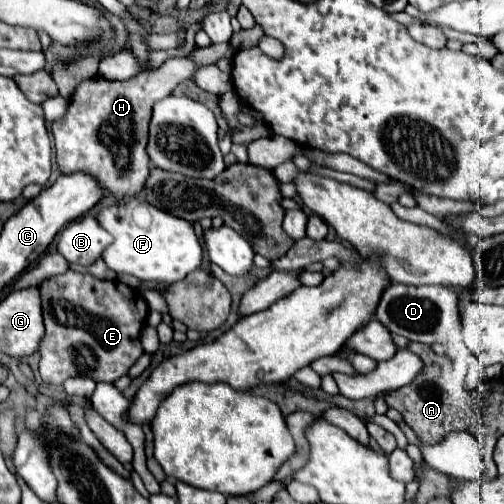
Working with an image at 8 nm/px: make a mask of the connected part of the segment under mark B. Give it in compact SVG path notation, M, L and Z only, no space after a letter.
M85 215L65 225L57 235L57 253L61 253L69 263L91 265L101 257L109 241L109 233L105 233L97 219L93 215Z

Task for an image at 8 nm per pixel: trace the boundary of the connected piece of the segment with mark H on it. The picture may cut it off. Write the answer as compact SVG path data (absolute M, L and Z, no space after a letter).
M173 57L167 59L159 69L143 71L127 81L109 81L99 75L81 81L71 95L67 113L51 123L55 159L61 173L71 175L85 171L95 175L101 185L119 199L141 193L151 171L145 145L149 141L153 105L155 101L171 95L175 87L187 81L195 71L197 67L193 61Z

